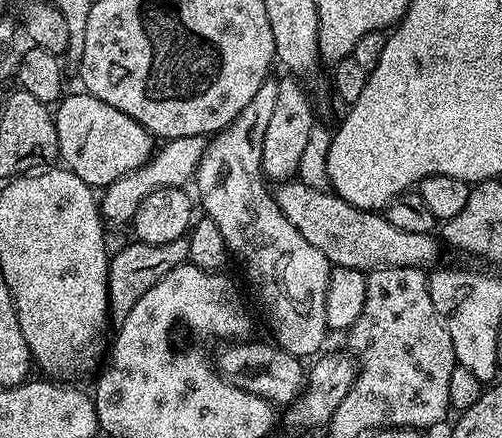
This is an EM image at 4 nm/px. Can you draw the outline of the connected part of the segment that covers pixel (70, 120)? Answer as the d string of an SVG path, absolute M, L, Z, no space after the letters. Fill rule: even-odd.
M71 93L62 96L55 105L59 157L64 168L79 175L83 183L94 187L110 185L115 183L115 179L135 171L153 156L153 134L131 119L131 115L123 115L123 111L111 107L111 103L103 103L103 99L95 99L90 93Z

